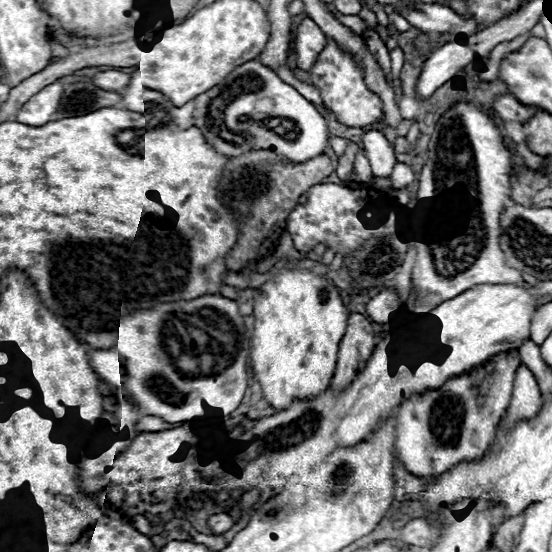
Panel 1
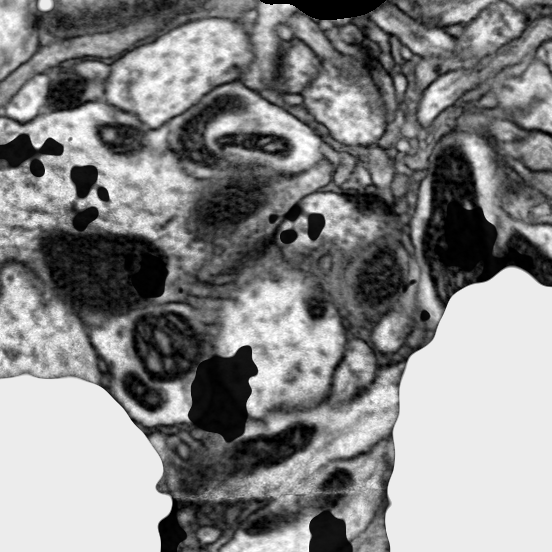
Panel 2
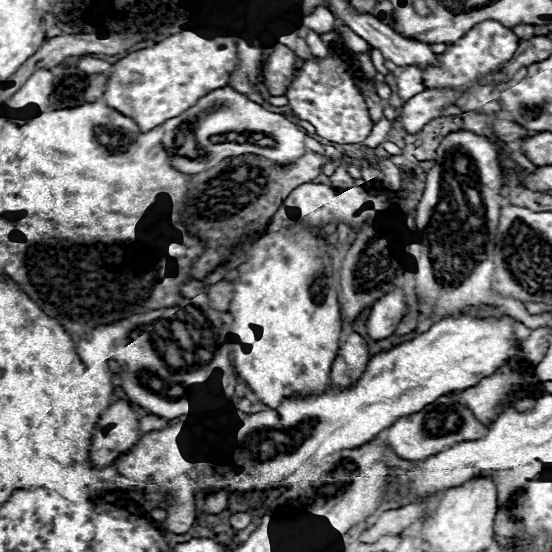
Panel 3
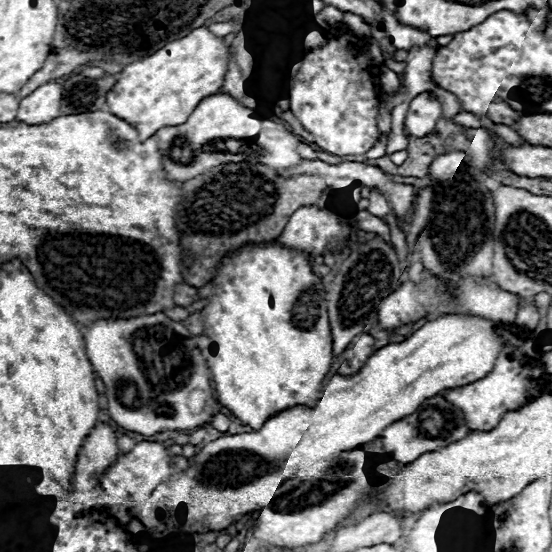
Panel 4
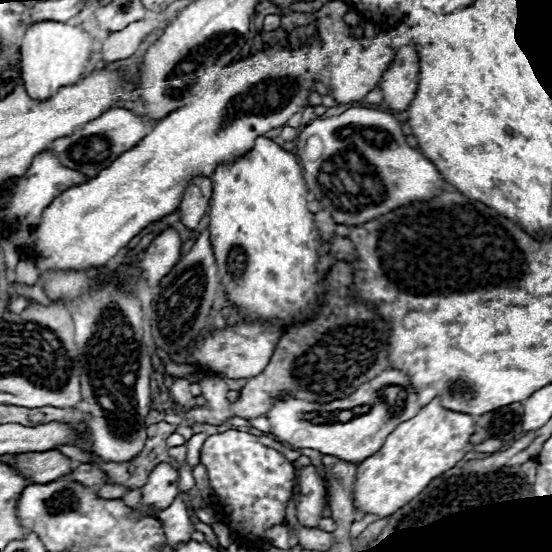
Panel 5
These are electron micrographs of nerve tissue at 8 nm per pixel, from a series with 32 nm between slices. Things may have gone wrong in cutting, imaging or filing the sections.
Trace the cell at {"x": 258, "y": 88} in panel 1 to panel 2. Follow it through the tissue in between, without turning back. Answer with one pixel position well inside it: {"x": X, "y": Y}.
{"x": 232, "y": 111}

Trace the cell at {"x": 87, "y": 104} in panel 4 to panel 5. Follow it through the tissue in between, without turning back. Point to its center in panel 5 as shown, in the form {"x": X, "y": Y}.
{"x": 503, "y": 423}

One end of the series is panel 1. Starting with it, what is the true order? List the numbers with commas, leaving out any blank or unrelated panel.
1, 2, 3, 5, 4

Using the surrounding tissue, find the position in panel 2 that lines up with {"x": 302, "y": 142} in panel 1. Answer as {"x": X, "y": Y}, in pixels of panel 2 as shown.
{"x": 296, "y": 158}

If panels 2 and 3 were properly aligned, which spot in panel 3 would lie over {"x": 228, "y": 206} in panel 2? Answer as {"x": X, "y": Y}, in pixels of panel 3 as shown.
{"x": 223, "y": 198}

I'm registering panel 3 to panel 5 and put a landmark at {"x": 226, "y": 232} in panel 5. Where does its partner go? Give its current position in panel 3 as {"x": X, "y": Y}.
{"x": 323, "y": 318}

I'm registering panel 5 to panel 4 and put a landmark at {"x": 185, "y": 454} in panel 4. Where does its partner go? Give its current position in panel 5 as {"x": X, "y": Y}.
{"x": 319, "y": 98}

